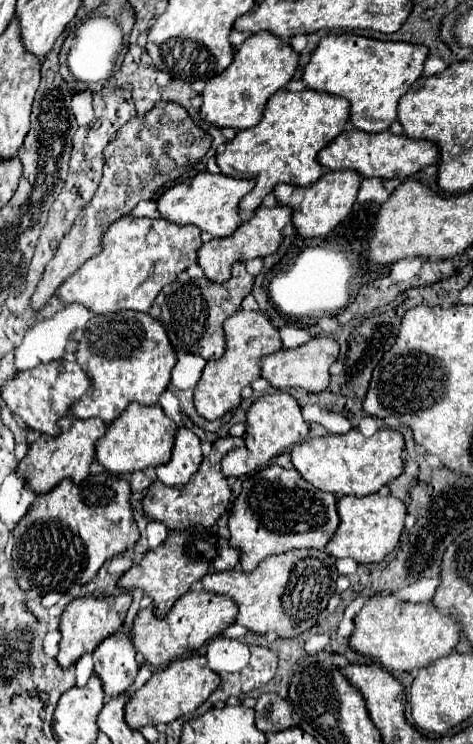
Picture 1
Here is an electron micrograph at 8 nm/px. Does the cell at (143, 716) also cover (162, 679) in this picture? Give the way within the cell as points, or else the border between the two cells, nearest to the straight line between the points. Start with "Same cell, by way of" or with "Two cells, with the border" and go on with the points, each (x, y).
Same cell, by way of (142, 715), (161, 687)

